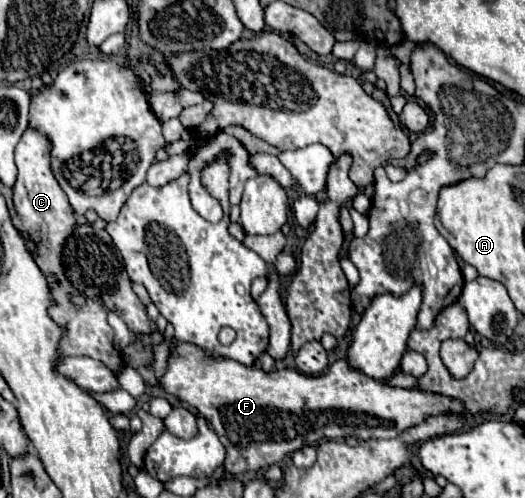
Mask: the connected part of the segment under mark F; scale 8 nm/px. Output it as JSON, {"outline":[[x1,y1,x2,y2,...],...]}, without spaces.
{"outline":[[170,341,168,361,164,375,158,379,158,387,168,395,178,397,180,401,194,407,204,419,210,421,212,429,218,433,222,445,226,447,226,469,230,475,266,469,284,455,298,451,304,445,318,443,320,439,336,437,356,437,356,439,390,439,400,435,404,429,418,425,428,415,438,413,464,413,460,401,448,399,444,395,428,393,422,389,398,389,386,383,374,381,372,377,352,369,346,359,336,361,322,377,306,377,294,369,274,369,262,371,256,367,240,365,228,357,216,357,214,353,204,353,198,345]]}

